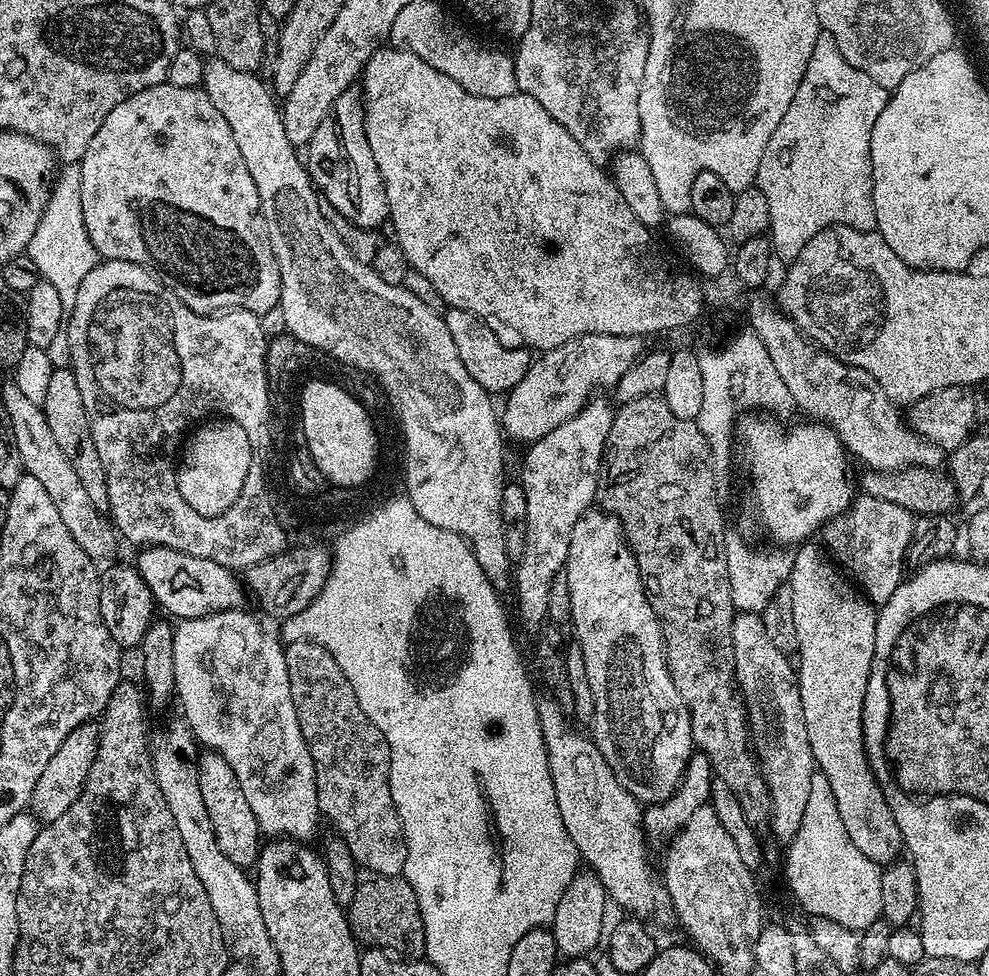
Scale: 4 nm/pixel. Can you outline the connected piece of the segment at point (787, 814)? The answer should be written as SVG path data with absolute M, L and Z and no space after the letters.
M740 612L732 622L732 645L736 667L736 687L748 714L750 744L760 761L772 799L770 829L783 842L791 842L802 826L806 801L810 798L810 778L814 761L810 738L806 738L806 718L802 718L802 698L797 669L766 635L763 615Z

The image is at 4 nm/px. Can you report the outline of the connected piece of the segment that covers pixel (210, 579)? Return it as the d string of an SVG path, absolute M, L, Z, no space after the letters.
M144 546L139 552L140 557L134 561L134 567L152 591L152 599L161 609L165 608L169 612L169 617L176 616L177 621L189 620L208 616L212 612L245 607L245 585L241 577L226 566L220 566L204 558L191 557L176 548Z

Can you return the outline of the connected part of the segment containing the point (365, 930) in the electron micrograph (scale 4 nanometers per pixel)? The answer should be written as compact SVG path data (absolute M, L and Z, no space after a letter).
M403 875L377 876L365 879L358 886L354 894L354 902L346 905L348 913L348 925L352 927L352 933L356 935L357 941L368 948L383 948L400 958L420 958L424 956L424 923L418 906L418 898L405 880Z

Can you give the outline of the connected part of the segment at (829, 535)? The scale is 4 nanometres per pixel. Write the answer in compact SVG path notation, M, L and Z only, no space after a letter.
M860 494L845 512L824 525L823 547L830 553L831 559L851 577L855 587L879 606L887 602L890 594L894 594L894 590L898 590L905 579L906 557L916 522L917 517L910 510L894 506L894 502L882 502L882 498Z

